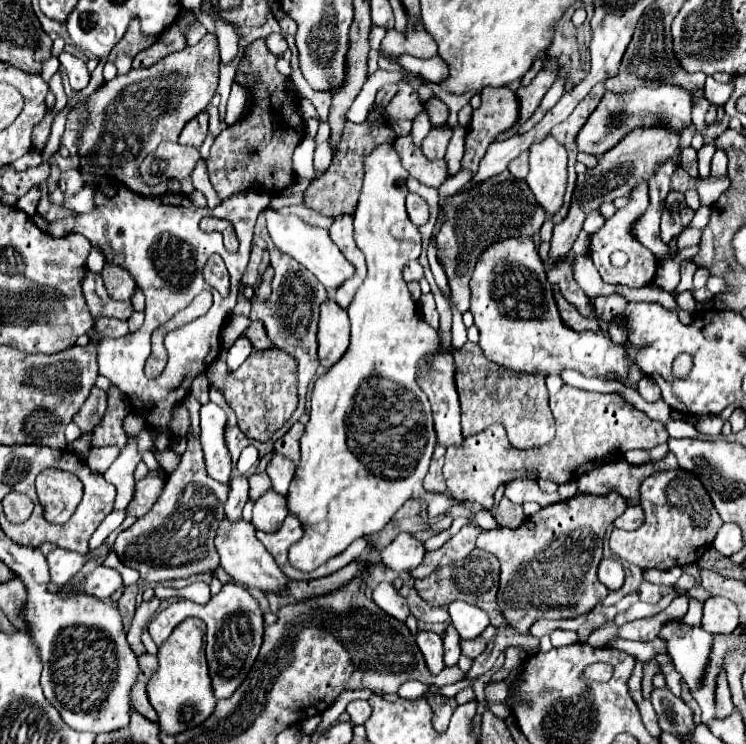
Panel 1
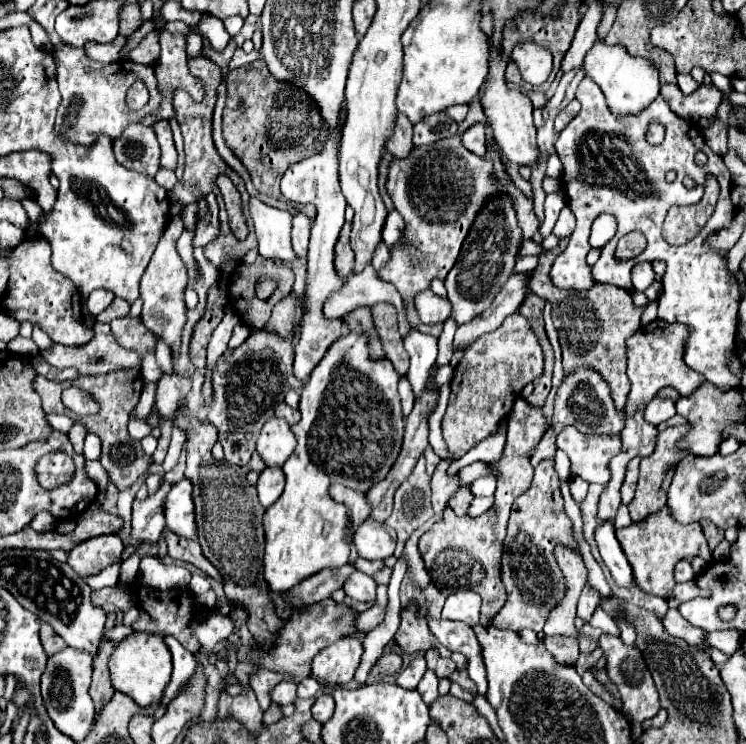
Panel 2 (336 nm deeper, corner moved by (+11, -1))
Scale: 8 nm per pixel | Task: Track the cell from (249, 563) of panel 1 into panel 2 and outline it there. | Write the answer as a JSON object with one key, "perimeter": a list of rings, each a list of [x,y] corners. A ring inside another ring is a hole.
{"perimeter":[[[182,479],[172,487],[166,501],[166,525],[170,531],[184,539],[196,539],[196,511],[194,511],[194,499],[192,499],[192,481]]]}

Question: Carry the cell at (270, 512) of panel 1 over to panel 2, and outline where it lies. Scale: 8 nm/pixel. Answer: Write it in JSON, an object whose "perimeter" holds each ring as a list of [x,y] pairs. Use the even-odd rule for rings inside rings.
{"perimeter":[[[266,467],[260,473],[258,485],[256,485],[260,505],[270,507],[282,495],[282,489],[284,489],[284,473],[282,473],[282,469],[280,467]]]}

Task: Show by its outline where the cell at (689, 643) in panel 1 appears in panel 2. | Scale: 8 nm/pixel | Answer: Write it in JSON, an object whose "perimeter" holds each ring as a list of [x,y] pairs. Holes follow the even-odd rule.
{"perimeter":[[[600,523],[596,527],[596,543],[600,549],[600,555],[610,569],[614,581],[618,587],[636,587],[636,579],[632,573],[632,567],[614,535],[612,523]]]}

